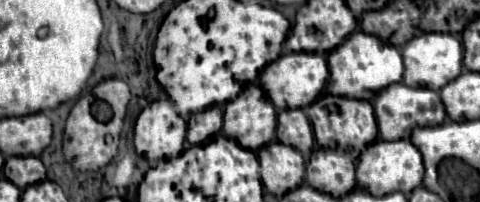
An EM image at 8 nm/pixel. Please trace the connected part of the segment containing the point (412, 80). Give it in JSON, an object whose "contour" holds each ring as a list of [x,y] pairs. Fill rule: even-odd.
{"contour":[[[424,33],[416,39],[412,39],[404,51],[404,83],[410,87],[428,87],[432,91],[440,91],[444,83],[456,79],[464,71],[462,67],[462,43],[458,37],[448,35],[448,33]]]}

